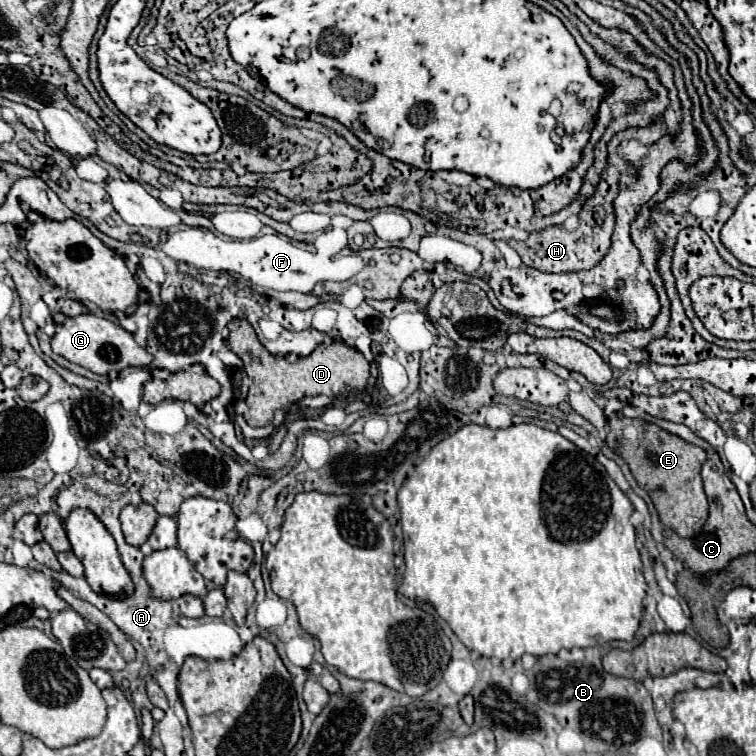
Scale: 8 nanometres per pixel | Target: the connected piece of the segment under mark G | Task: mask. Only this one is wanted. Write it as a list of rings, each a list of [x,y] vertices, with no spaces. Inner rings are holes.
[[[96,315],[70,317],[64,325],[56,325],[56,333],[52,337],[52,351],[68,359],[70,363],[82,365],[98,375],[108,375],[126,367],[148,367],[152,363],[152,355],[144,347],[140,347],[128,331]]]

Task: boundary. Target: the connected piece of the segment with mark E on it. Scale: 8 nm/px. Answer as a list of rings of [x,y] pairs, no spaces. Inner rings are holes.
[[[616,417],[610,421],[610,431],[604,441],[628,463],[638,485],[652,497],[660,521],[666,527],[674,529],[680,537],[692,537],[700,531],[700,527],[708,519],[708,499],[704,495],[700,479],[700,469],[706,461],[706,453],[700,447],[688,445],[680,437],[670,435],[656,425],[626,417]],[[690,519],[694,519],[696,523],[690,525]]]

